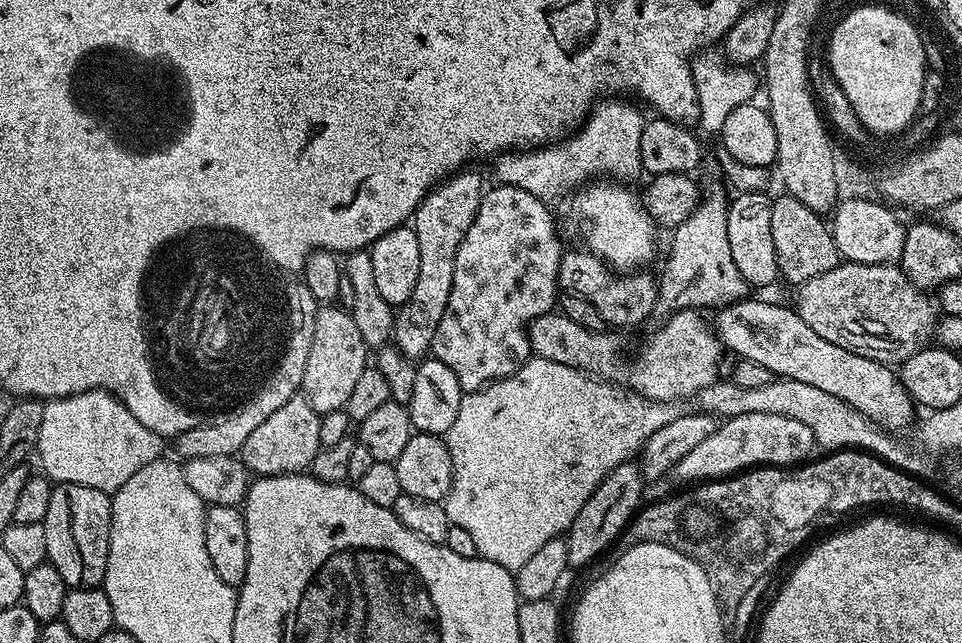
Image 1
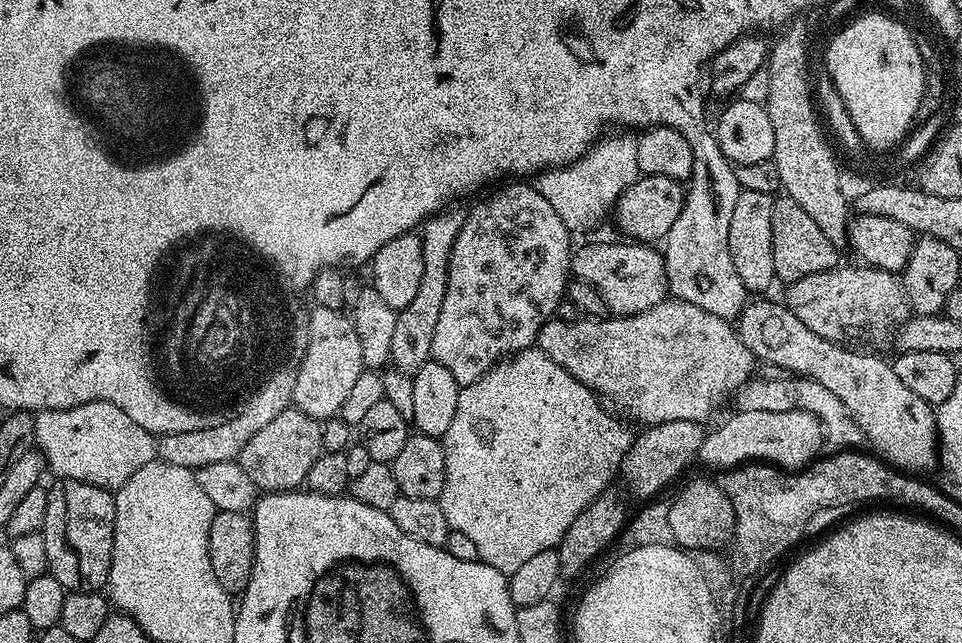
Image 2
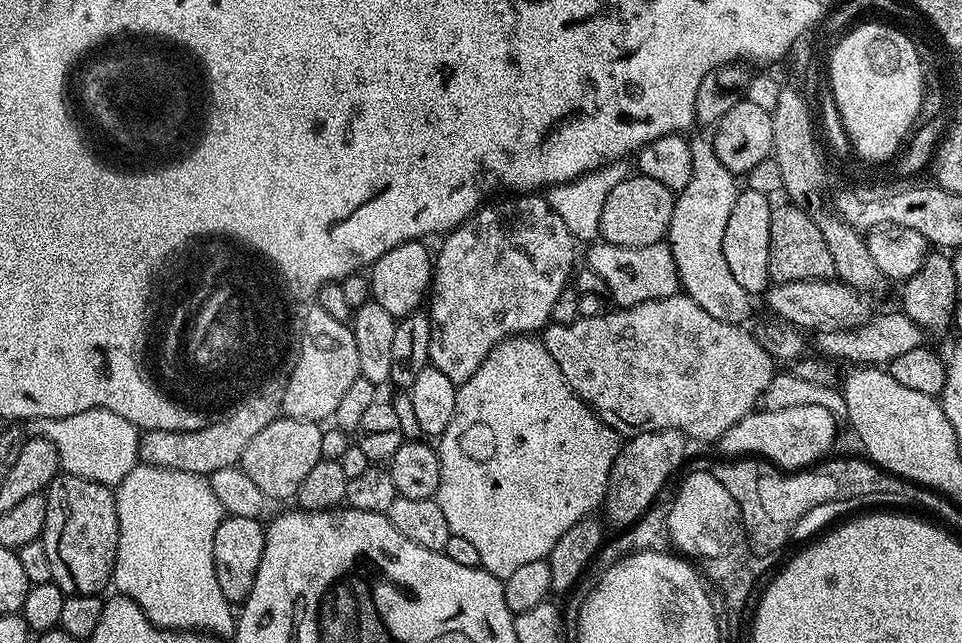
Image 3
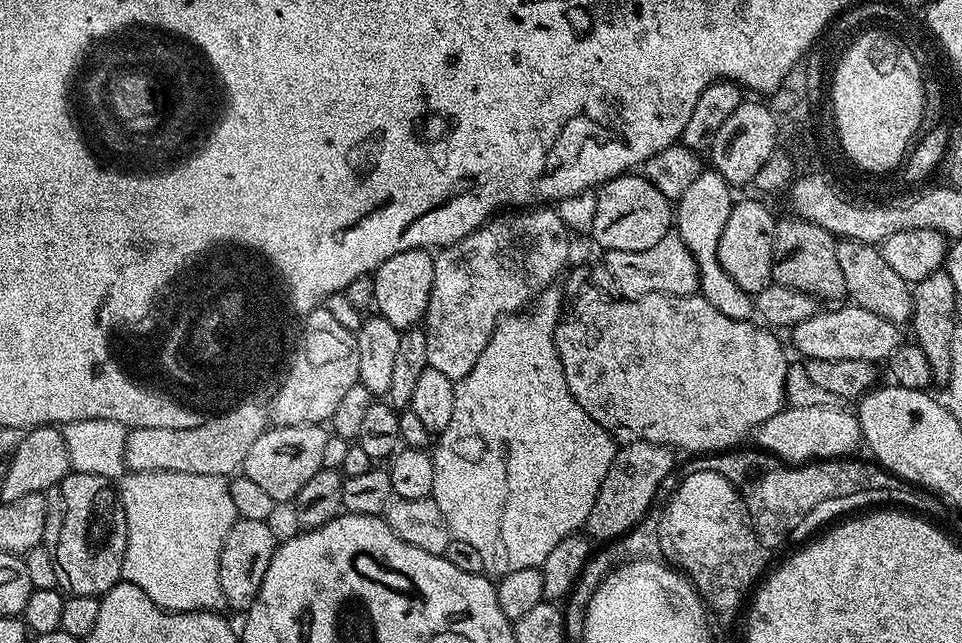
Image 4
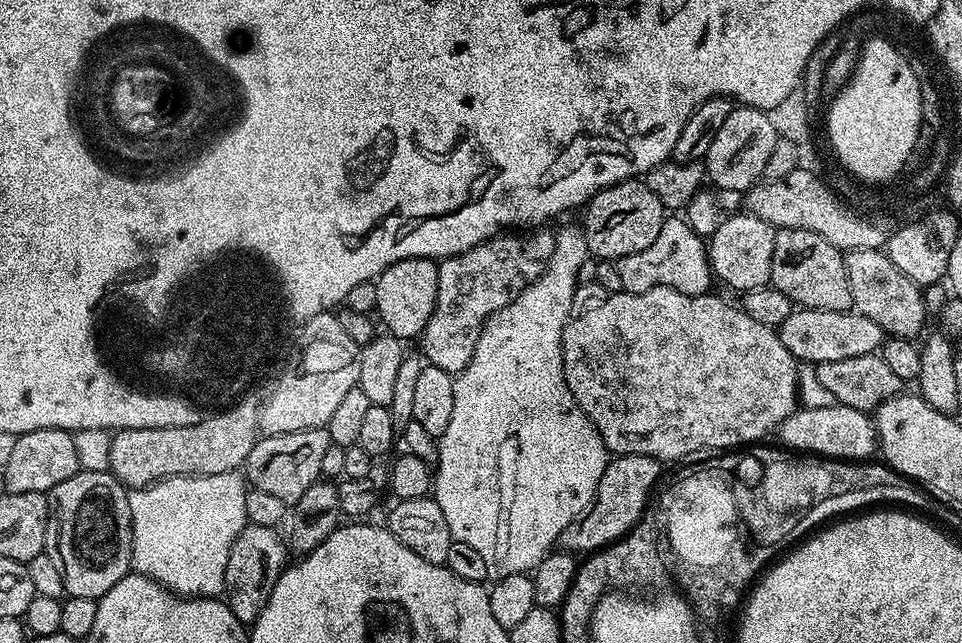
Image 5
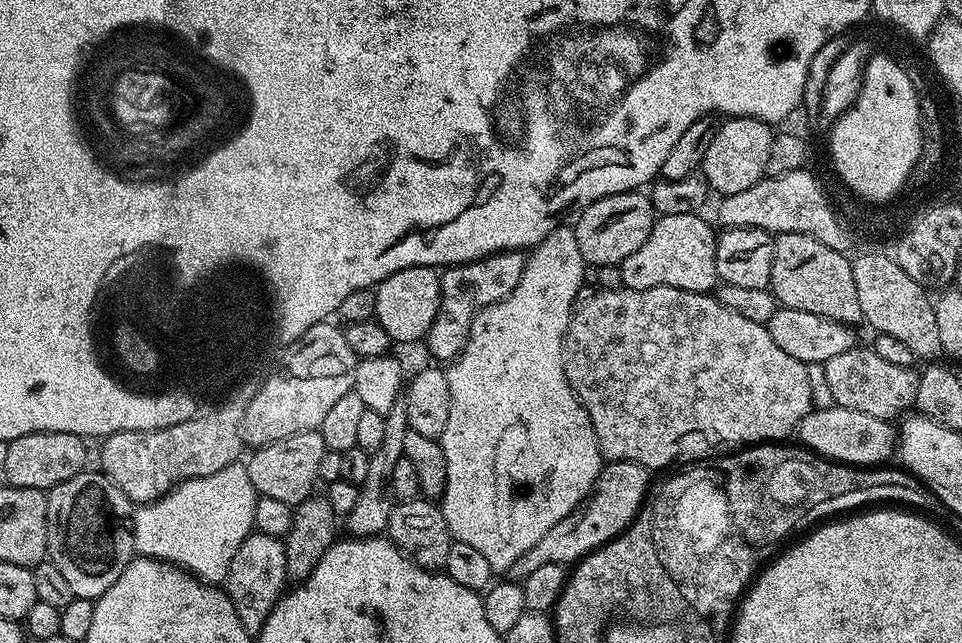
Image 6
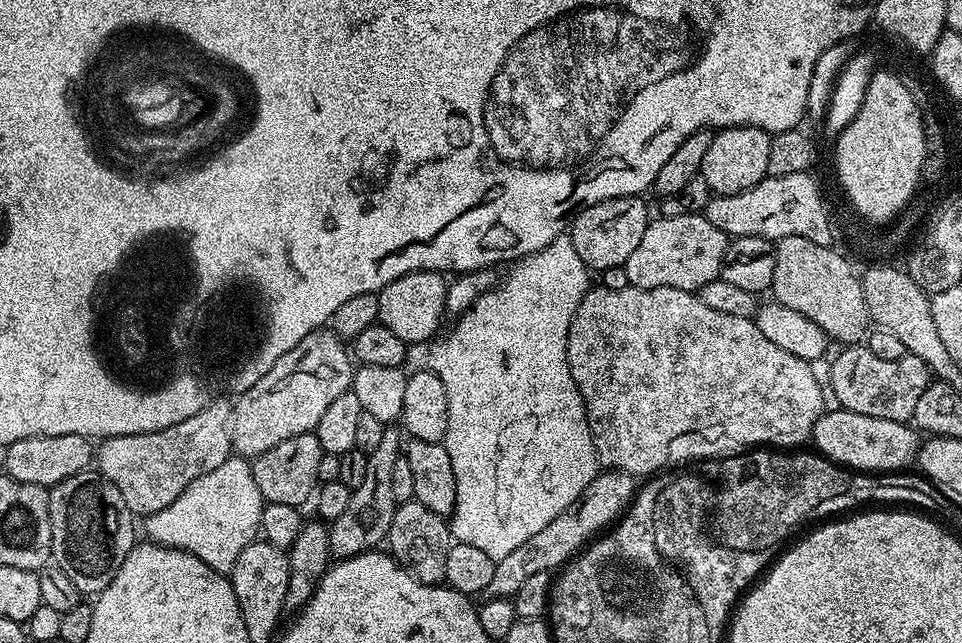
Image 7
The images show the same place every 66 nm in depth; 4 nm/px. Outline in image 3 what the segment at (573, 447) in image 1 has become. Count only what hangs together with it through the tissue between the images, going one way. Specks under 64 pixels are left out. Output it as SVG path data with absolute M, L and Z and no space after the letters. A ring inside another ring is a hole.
M535 335L527 336L509 336L507 340L503 340L498 346L494 346L494 350L490 350L490 354L486 358L486 362L482 362L482 366L478 366L478 370L474 370L474 374L465 384L459 385L456 390L456 405L454 406L454 418L450 418L450 426L446 426L446 430L438 437L438 451L440 454L440 481L438 482L438 490L434 499L438 502L438 506L442 506L442 515L446 518L446 526L450 526L450 530L454 536L458 538L467 538L474 547L478 549L478 558L480 559L480 567L484 568L490 574L501 578L514 574L514 570L518 570L518 566L527 566L529 562L538 562L539 560L547 560L550 550L554 550L554 542L558 542L558 538L562 538L562 534L566 534L566 530L570 530L570 526L574 526L574 522L582 522L589 519L593 515L592 512L601 507L604 503L604 496L608 492L608 479L610 478L610 470L614 466L614 458L620 452L622 440L621 437L610 426L606 426L604 421L573 392L572 388L562 378L562 370L558 370L558 362L554 362L554 358L550 358L550 350L546 350L543 339L537 338Z

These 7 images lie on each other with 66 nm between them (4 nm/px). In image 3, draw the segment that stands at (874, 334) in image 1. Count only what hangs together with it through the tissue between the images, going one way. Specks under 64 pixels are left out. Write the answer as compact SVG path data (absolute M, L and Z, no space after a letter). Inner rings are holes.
M835 278L831 280L799 280L798 282L773 283L766 293L768 308L773 317L783 323L791 324L797 330L812 328L823 330L826 328L857 328L860 324L871 320L874 309L869 293L859 292L849 284L844 284Z

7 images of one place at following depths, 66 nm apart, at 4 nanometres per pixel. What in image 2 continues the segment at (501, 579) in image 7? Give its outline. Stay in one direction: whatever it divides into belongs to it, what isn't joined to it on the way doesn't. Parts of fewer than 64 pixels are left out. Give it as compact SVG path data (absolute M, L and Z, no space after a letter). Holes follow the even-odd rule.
M667 420L661 424L654 424L643 429L644 432L635 437L630 450L620 463L619 475L624 476L628 488L640 499L656 498L660 491L687 466L691 460L697 459L700 443L704 441L705 429L694 420Z

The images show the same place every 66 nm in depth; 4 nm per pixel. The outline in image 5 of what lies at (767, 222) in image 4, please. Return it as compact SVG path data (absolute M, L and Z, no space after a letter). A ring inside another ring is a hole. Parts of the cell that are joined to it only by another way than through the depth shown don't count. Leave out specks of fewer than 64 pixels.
M740 210L737 216L725 215L707 241L708 265L712 268L713 277L719 283L721 280L726 287L733 288L737 294L769 287L772 282L776 229L770 222L747 210Z

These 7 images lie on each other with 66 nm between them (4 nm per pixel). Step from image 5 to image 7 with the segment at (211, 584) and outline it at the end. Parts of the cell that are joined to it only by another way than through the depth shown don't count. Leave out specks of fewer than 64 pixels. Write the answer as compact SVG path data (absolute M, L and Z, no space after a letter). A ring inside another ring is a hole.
M229 456L218 470L202 474L166 510L158 510L143 521L142 532L153 544L182 548L206 562L216 572L231 573L238 554L261 535L260 519L265 500L254 482L251 463L243 456Z

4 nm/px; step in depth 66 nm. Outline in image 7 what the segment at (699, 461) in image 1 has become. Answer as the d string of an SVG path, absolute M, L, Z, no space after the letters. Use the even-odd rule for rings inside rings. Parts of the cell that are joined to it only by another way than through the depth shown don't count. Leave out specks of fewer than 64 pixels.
M825 412L818 418L812 431L811 443L819 455L827 456L833 464L843 466L865 474L896 474L907 469L908 463L915 461L918 456L918 432L915 427L902 421L887 421L886 418L872 418L864 414L837 414Z

